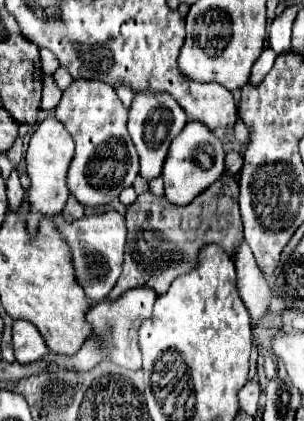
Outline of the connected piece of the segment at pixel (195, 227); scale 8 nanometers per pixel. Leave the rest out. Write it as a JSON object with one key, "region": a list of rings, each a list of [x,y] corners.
{"region":[[[224,172],[210,188],[206,188],[186,206],[174,206],[164,196],[154,196],[150,192],[140,194],[136,202],[126,208],[128,242],[124,266],[108,298],[116,298],[118,294],[122,294],[122,290],[134,286],[150,286],[158,294],[164,294],[174,278],[194,268],[198,250],[206,244],[218,244],[228,254],[232,254],[238,242],[242,242],[242,220],[238,210],[236,180],[238,178],[234,174]]]}

